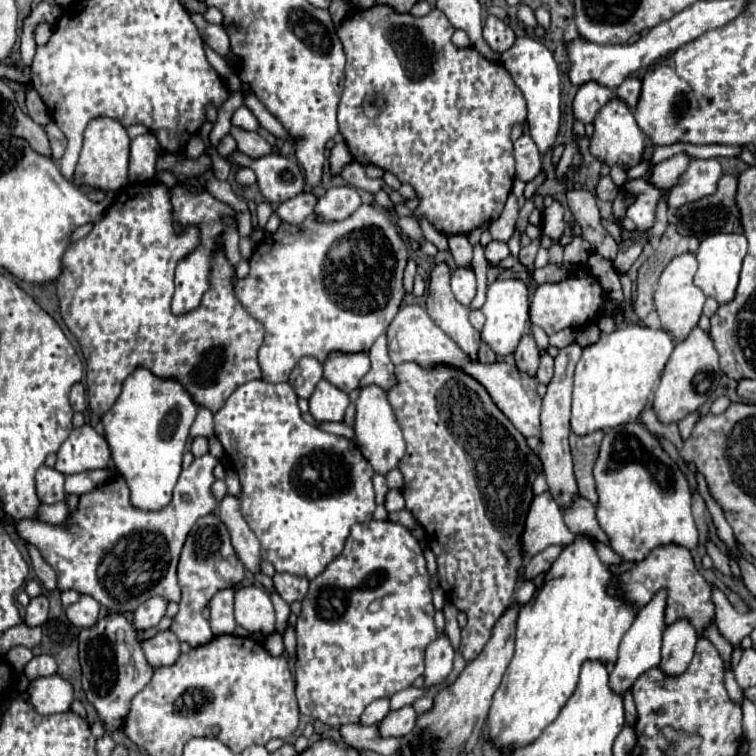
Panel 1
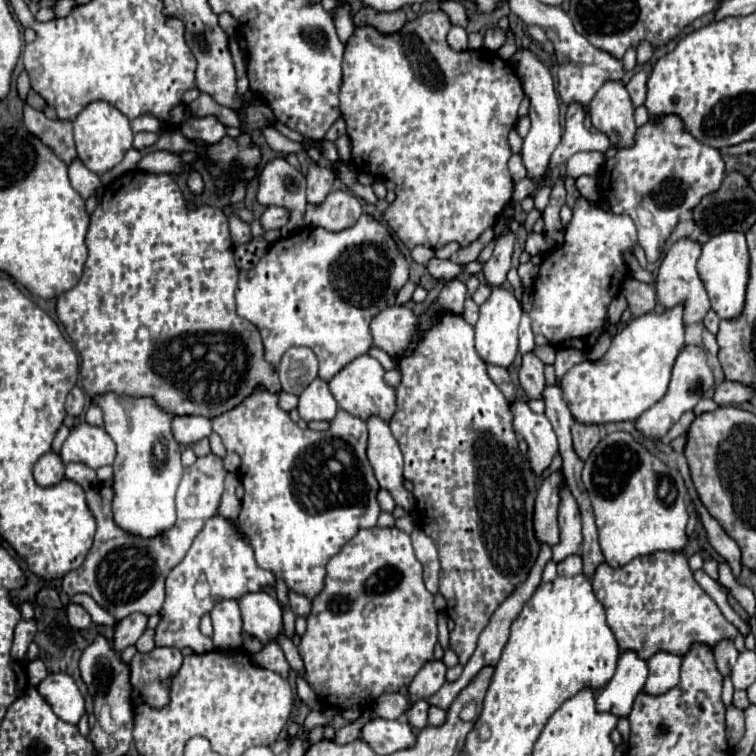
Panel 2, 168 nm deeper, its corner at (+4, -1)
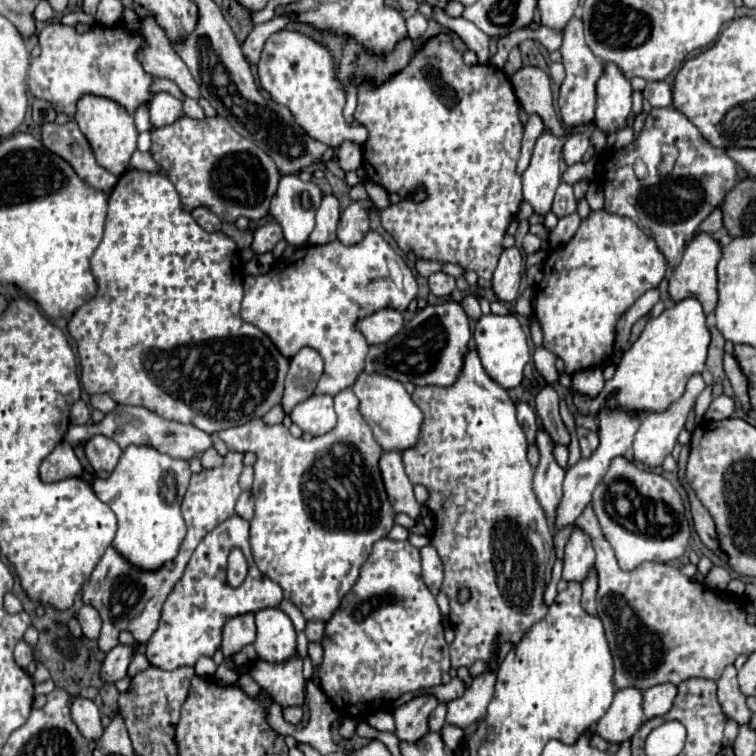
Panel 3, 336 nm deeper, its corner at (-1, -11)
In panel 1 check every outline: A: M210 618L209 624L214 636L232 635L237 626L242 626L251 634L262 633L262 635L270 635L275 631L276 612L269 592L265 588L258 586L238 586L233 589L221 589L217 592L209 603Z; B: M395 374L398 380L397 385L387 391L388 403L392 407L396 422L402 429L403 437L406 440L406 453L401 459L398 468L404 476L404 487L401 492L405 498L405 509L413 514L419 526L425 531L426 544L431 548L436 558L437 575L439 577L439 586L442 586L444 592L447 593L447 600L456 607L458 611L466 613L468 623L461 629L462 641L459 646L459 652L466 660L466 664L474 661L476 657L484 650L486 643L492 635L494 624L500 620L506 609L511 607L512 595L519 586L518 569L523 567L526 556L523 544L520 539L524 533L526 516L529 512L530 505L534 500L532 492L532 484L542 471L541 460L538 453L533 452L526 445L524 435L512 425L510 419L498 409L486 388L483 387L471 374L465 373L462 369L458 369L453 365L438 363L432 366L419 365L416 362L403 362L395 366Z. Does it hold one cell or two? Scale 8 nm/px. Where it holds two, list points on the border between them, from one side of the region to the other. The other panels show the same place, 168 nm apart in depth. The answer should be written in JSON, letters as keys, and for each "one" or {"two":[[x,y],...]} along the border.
{"A":{"two":[[235,590],[233,613],[237,625]]},"B":"one"}

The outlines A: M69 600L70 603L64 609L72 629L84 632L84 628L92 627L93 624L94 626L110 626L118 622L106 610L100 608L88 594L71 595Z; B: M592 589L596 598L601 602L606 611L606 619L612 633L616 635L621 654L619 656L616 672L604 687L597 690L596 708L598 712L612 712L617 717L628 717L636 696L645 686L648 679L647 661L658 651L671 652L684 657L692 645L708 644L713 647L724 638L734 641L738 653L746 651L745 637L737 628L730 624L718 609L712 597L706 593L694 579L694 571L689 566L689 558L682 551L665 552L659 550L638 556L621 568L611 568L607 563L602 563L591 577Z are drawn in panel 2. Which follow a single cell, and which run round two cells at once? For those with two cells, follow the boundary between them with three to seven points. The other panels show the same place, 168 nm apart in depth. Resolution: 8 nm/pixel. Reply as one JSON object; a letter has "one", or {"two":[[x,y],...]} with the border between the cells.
{"A":{"two":[[70,603],[73,602],[81,605],[87,611],[93,623]]},"B":{"two":[[621,651],[623,649],[633,649],[646,661]]}}

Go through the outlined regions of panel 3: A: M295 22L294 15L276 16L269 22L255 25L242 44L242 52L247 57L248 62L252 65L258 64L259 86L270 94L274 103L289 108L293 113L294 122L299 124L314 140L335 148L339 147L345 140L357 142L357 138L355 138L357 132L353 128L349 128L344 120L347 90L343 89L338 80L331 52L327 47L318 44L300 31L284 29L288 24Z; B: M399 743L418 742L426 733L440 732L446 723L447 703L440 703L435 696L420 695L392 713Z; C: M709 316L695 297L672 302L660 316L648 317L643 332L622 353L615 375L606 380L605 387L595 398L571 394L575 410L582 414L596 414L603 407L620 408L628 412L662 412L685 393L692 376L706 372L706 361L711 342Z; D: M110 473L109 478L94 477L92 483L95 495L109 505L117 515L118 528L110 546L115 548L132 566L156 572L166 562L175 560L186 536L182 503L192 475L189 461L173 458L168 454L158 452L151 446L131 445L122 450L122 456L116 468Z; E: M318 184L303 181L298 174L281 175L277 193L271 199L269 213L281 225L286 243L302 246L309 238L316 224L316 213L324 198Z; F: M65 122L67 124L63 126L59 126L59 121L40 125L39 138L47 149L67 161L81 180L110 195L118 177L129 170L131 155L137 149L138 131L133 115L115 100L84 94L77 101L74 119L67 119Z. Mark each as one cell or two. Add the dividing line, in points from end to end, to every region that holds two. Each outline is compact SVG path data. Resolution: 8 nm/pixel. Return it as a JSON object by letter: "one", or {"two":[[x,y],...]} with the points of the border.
{"A":{"two":[[283,29],[275,31],[264,42],[259,54],[258,63]]},"B":{"two":[[439,702],[427,720],[429,731]]},"C":"one","D":"one","E":"one","F":{"two":[[74,118],[78,128],[90,145],[96,161],[102,167],[118,176]]}}

